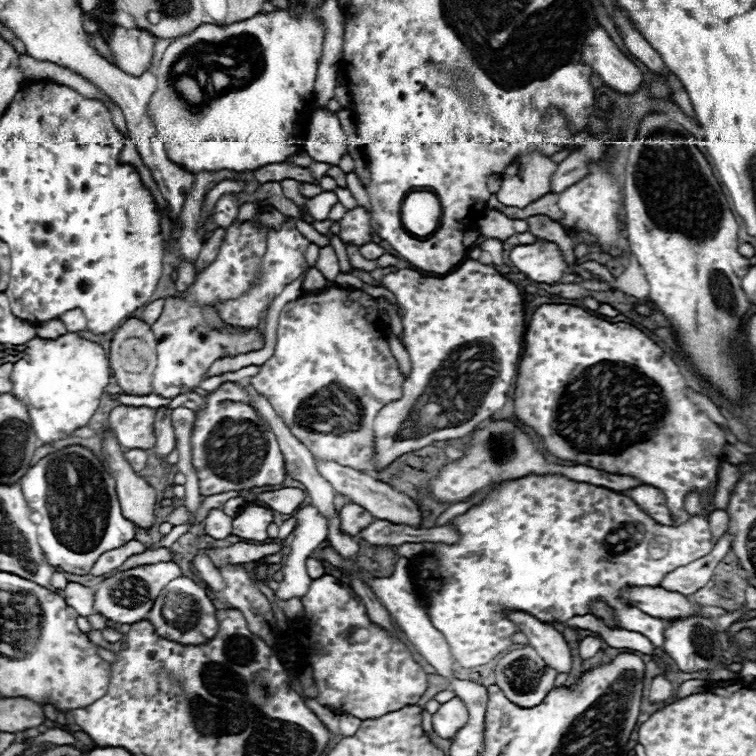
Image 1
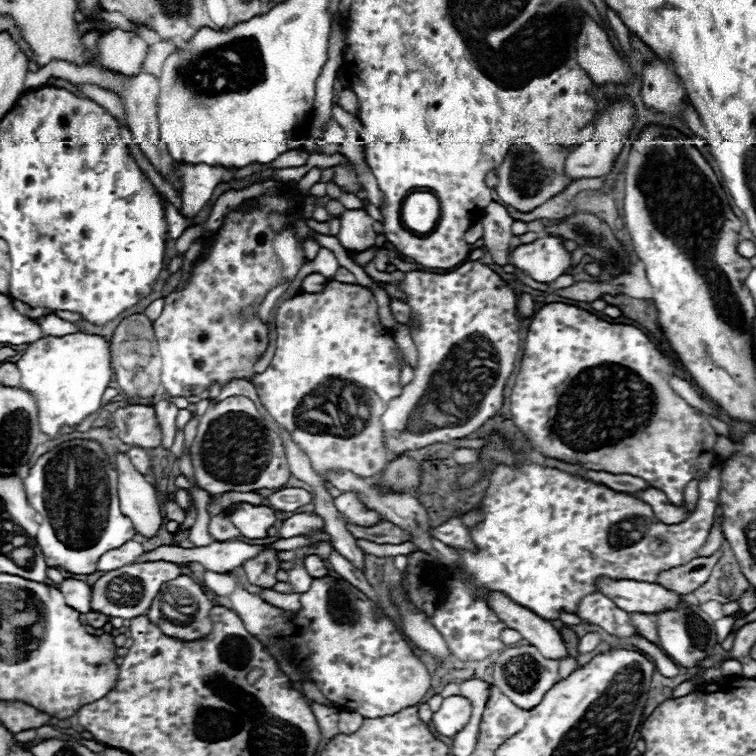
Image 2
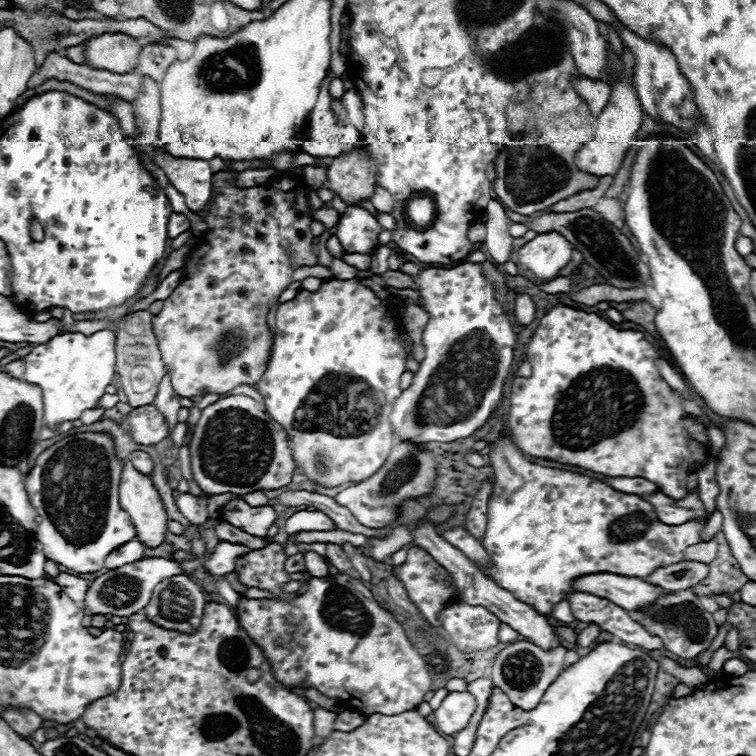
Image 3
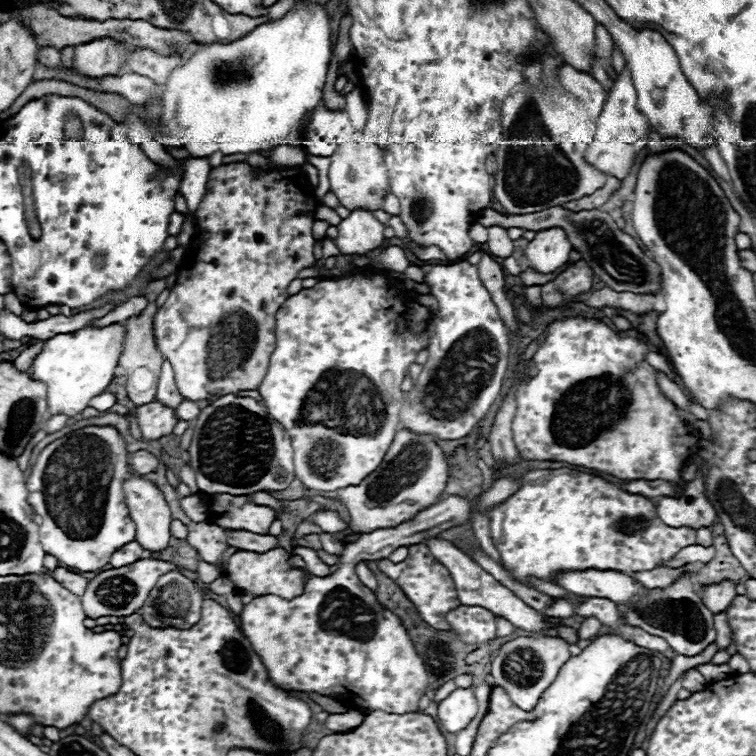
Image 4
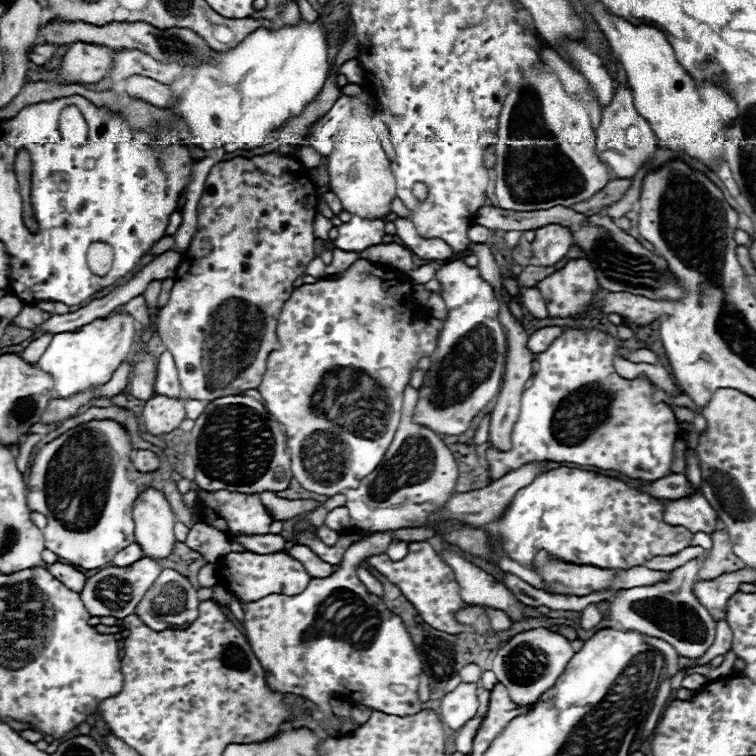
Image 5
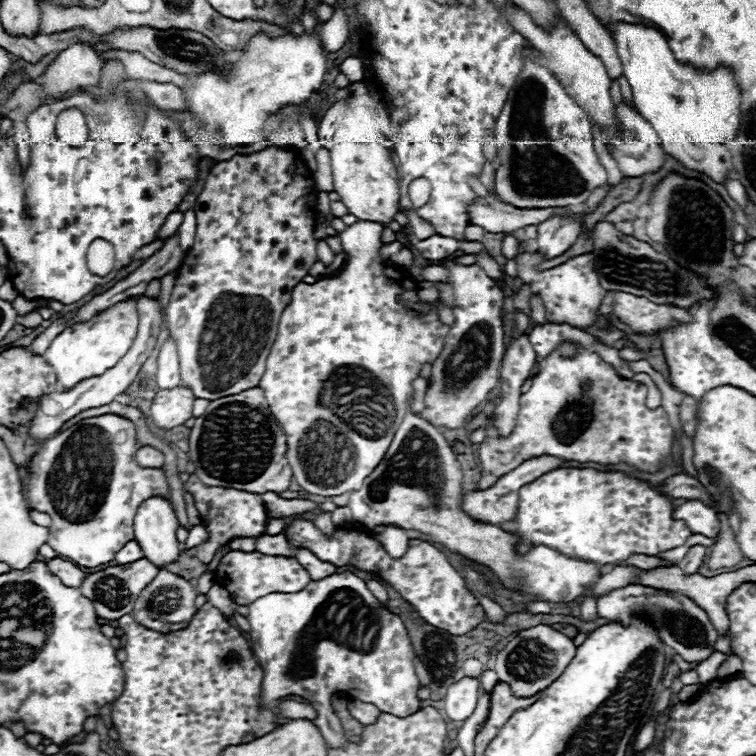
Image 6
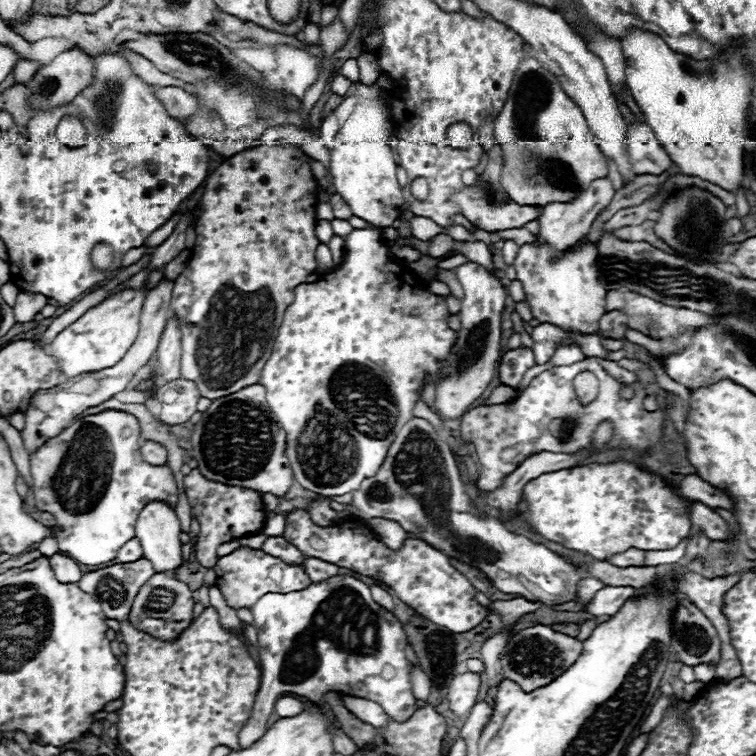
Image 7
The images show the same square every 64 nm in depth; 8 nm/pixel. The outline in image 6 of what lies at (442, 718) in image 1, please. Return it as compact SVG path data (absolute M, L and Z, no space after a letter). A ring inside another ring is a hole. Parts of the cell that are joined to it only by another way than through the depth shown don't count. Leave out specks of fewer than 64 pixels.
M464 676L462 680L450 684L448 692L446 692L446 716L452 722L464 722L476 708L478 702L478 688L480 688L480 680L478 678L468 678Z

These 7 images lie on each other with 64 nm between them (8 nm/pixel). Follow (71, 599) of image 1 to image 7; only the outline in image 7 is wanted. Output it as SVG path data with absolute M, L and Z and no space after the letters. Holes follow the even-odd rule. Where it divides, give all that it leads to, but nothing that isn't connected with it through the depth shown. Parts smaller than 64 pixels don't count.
M58 552L58 554L50 556L50 566L52 566L52 570L60 582L78 582L82 576L78 562L72 560L68 554Z

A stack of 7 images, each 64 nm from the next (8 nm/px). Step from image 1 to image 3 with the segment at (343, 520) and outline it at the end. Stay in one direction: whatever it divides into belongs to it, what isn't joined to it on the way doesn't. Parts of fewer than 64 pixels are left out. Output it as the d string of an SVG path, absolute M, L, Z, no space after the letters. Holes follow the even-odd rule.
M398 442L396 446L392 446L384 466L376 474L372 474L360 484L344 488L334 498L342 506L348 506L348 510L356 516L356 520L362 526L384 528L392 522L398 522L400 518L398 508L402 502L426 498L434 488L434 480L436 480L434 454L430 450L420 450L420 446L414 442Z

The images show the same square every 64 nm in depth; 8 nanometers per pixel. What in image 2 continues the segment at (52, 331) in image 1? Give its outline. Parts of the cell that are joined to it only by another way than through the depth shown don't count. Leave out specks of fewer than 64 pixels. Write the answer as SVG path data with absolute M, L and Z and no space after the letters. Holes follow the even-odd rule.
M54 314L46 316L40 322L40 326L44 326L44 334L48 334L48 336L64 336L64 334L74 334L74 332L82 330L80 326L76 326L76 324L68 322L68 320L62 320L62 318L54 316Z

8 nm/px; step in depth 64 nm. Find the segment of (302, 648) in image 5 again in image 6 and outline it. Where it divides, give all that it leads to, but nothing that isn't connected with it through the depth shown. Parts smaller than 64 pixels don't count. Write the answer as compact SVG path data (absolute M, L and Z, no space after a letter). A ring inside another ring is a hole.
M352 572L312 580L304 590L294 594L266 594L248 608L248 622L252 626L250 644L264 670L262 706L272 708L278 698L288 694L310 700L318 712L316 724L330 748L348 744L342 724L330 706L334 692L370 702L398 718L420 710L416 696L418 676L412 664L414 650L404 622L376 602L366 583Z

